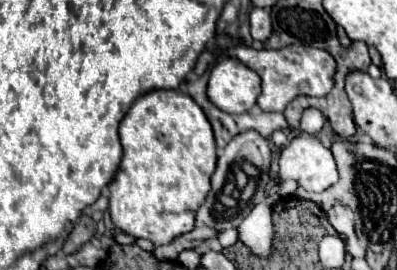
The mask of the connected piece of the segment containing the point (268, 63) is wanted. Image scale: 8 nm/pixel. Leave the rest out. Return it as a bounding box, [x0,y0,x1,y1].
[227,45,335,111]

